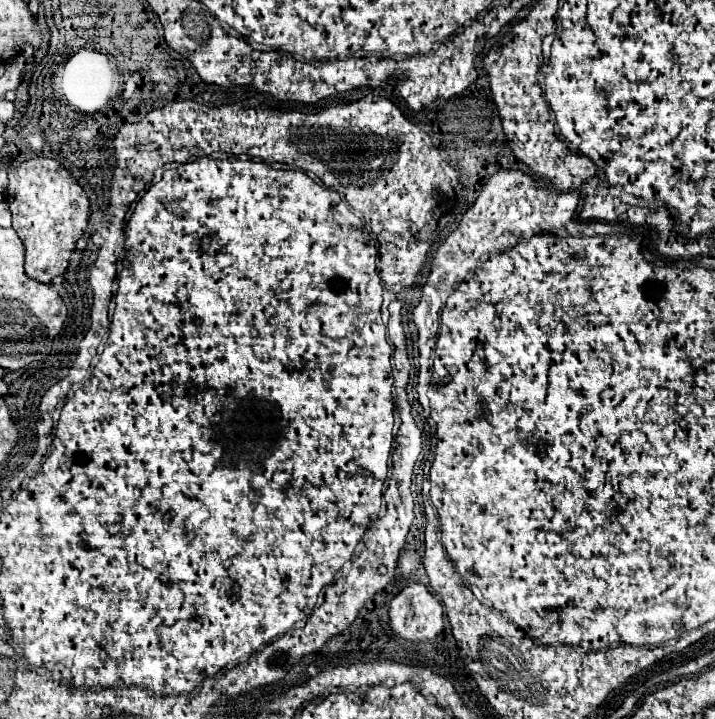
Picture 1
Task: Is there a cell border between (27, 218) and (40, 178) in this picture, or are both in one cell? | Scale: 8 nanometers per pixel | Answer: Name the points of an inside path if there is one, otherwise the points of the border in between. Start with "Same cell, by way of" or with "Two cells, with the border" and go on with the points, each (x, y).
Same cell, by way of (38, 217)

